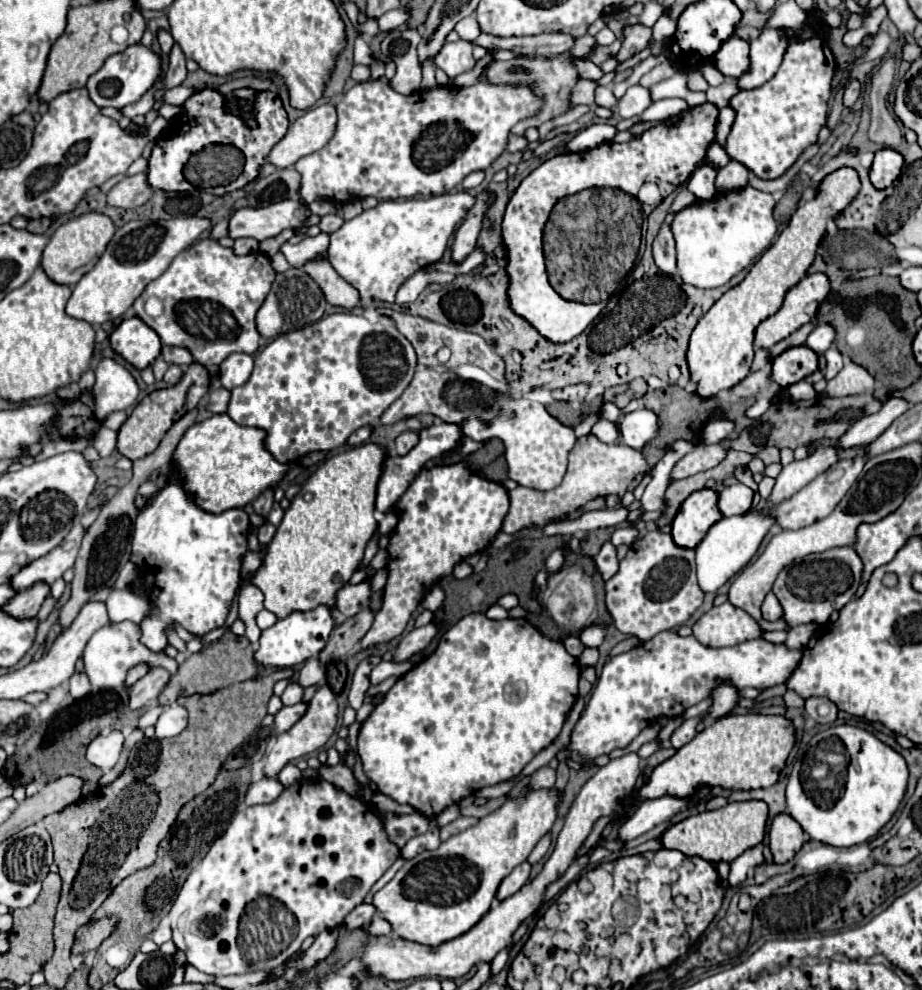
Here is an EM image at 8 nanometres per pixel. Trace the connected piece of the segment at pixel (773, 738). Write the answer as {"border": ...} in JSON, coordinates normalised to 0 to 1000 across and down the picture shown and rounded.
{"border":[[[792,722],[774,728],[759,738],[735,761],[716,771],[705,787],[694,797],[694,807],[711,807],[718,803],[746,805],[759,791],[785,797],[824,797],[844,789],[846,779],[863,751],[863,736],[857,726],[848,722]]]}

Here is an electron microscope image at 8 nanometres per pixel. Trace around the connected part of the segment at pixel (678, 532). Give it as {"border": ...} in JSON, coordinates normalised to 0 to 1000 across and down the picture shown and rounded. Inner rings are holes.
{"border":[[[757,494],[744,502],[729,528],[731,548],[753,555],[766,536],[783,524],[779,516],[779,498],[774,494]]]}

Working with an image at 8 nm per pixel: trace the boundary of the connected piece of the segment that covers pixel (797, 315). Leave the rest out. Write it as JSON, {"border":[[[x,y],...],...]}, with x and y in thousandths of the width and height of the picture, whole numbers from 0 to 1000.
{"border":[[[876,276],[863,290],[859,290],[844,316],[829,322],[820,330],[820,348],[835,353],[852,342],[866,330],[883,322],[889,306],[900,294],[900,282],[894,276]]]}

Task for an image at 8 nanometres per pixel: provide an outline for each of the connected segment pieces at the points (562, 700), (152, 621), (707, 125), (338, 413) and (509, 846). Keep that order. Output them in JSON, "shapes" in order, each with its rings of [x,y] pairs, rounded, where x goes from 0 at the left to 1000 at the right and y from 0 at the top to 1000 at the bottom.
{"shapes":[[[[510,619],[503,625],[499,625],[495,631],[490,631],[477,645],[473,658],[462,664],[458,670],[447,674],[440,682],[436,682],[427,694],[416,702],[416,706],[406,714],[406,718],[399,722],[399,726],[393,730],[390,742],[388,742],[388,763],[393,769],[393,777],[401,789],[410,793],[410,797],[425,805],[432,811],[447,813],[456,823],[460,825],[473,825],[484,815],[497,811],[499,807],[512,803],[514,799],[538,793],[542,789],[551,789],[557,783],[562,783],[570,771],[577,769],[581,761],[586,761],[590,755],[594,755],[607,740],[616,718],[620,716],[625,702],[627,702],[627,686],[629,686],[629,672],[627,666],[620,664],[607,647],[599,647],[590,643],[581,633],[577,633],[570,625],[544,625],[534,627],[525,619]]],[[[184,466],[184,476],[180,480],[180,490],[169,500],[167,508],[152,516],[148,526],[148,536],[143,544],[143,563],[141,567],[150,573],[152,585],[148,597],[154,597],[167,609],[167,619],[161,621],[154,629],[154,649],[165,658],[178,658],[182,652],[180,633],[184,629],[195,629],[204,639],[219,643],[221,639],[241,633],[249,619],[249,611],[258,599],[260,585],[260,563],[269,555],[271,526],[265,514],[247,514],[243,518],[228,518],[217,514],[208,502],[202,498],[200,490],[193,484],[191,468]]],[[[764,104],[705,128],[681,144],[655,144],[627,155],[605,155],[566,181],[553,199],[544,221],[544,247],[549,252],[549,276],[553,282],[553,312],[599,346],[616,346],[627,340],[649,320],[657,306],[633,308],[614,304],[597,290],[588,258],[588,229],[592,227],[597,211],[605,201],[638,189],[675,189],[675,193],[692,197],[694,187],[701,183],[711,185],[718,199],[725,199],[764,165],[766,151],[777,140],[777,120],[779,110],[772,104]]],[[[360,316],[280,355],[271,383],[252,393],[247,419],[258,429],[286,433],[289,454],[306,468],[321,468],[332,458],[367,454],[386,433],[406,429],[445,389],[449,373],[451,355],[423,322],[401,326],[393,318]]],[[[603,797],[601,803],[588,803],[588,799],[584,799],[584,803],[570,803],[570,807],[562,811],[562,815],[557,815],[557,811],[549,811],[549,815],[542,815],[540,819],[523,825],[518,833],[488,845],[475,858],[460,860],[458,864],[451,864],[449,868],[440,870],[436,878],[427,884],[427,888],[406,904],[403,912],[416,922],[416,928],[423,930],[427,942],[436,948],[464,957],[475,957],[482,951],[503,944],[529,922],[542,890],[557,876],[568,872],[586,845],[590,845],[599,837],[605,811],[607,801]]]]}

